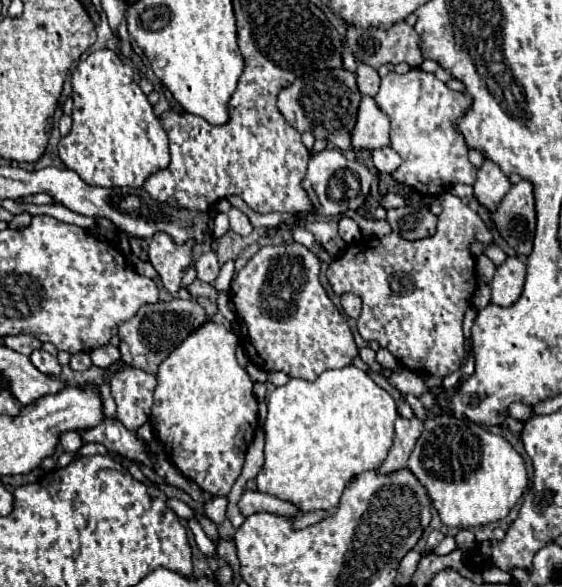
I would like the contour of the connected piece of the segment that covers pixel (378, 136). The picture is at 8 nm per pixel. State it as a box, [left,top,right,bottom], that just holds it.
[352,95,390,149]

